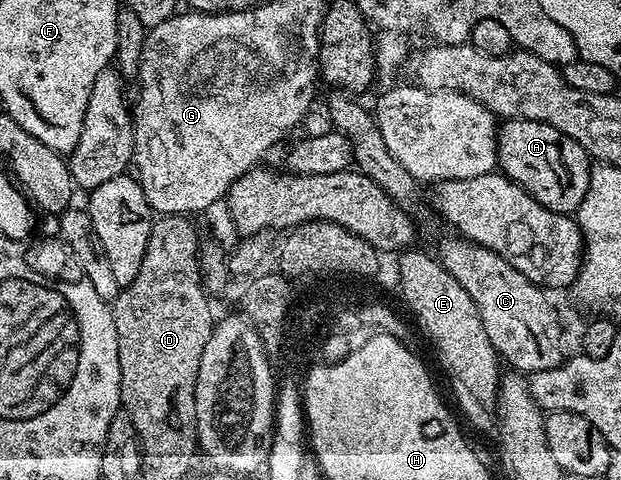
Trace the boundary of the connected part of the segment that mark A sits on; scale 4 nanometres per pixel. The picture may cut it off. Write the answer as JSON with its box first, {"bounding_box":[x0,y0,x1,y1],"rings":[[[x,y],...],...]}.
{"bounding_box":[497,119,592,215],"rings":[[[507,119],[497,128],[497,146],[501,174],[523,187],[540,205],[562,215],[577,212],[588,191],[592,160],[572,137],[544,121]]]}

